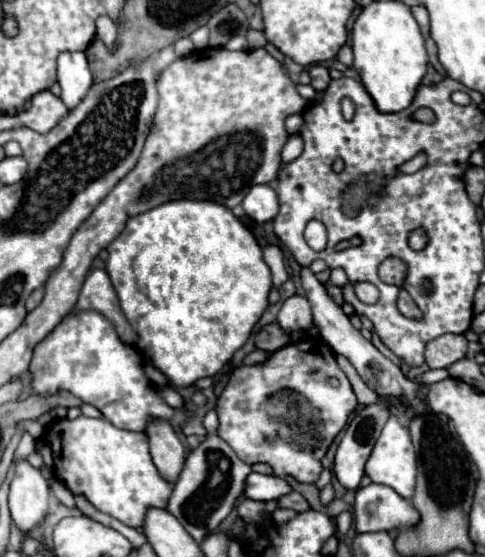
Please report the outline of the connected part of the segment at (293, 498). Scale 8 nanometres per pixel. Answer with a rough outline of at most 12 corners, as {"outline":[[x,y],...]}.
{"outline":[[295,491],[277,499],[277,507],[307,511],[307,501]]}

